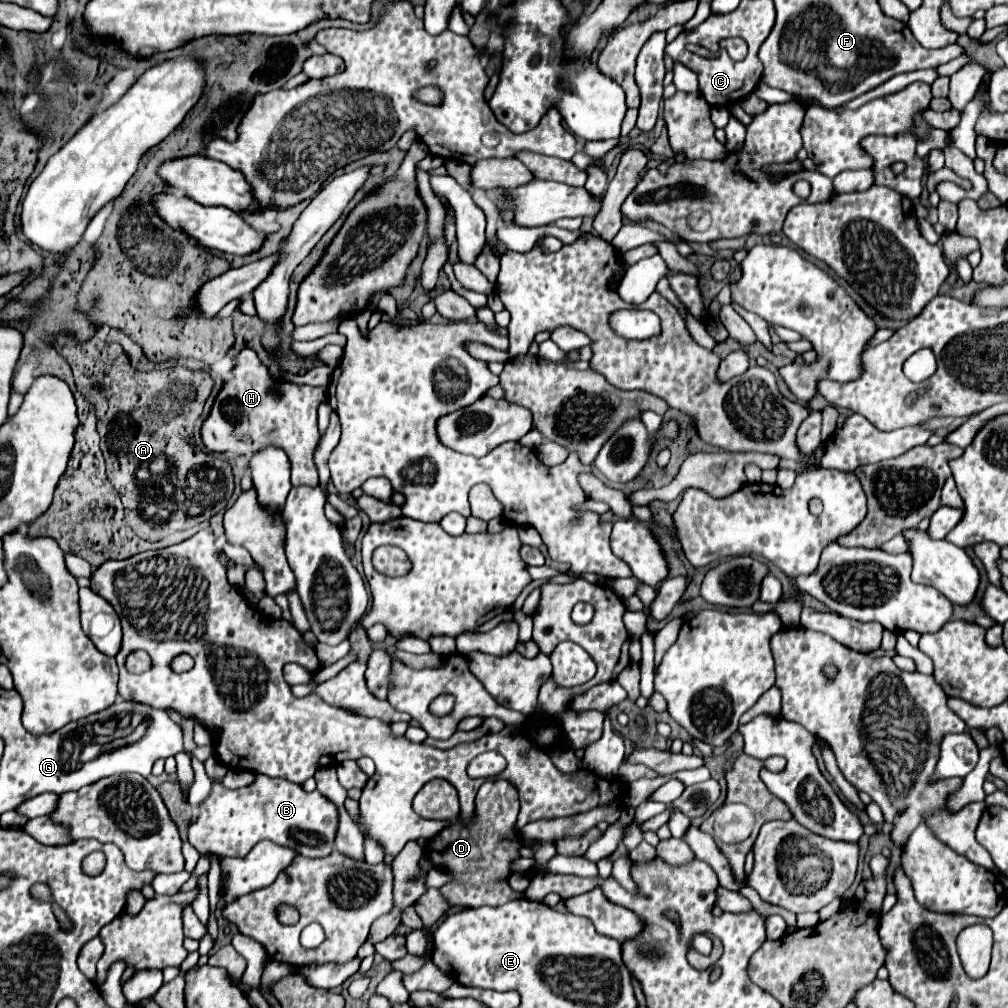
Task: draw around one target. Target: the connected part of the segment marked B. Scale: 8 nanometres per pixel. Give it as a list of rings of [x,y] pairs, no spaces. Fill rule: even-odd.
[[[256,774],[256,780],[238,790],[226,790],[212,780],[212,792],[200,806],[198,820],[190,826],[188,840],[200,852],[216,852],[220,856],[246,856],[256,842],[270,840],[278,846],[296,850],[308,858],[324,858],[336,848],[338,806],[318,790],[306,792],[300,784],[284,778],[268,778]]]

